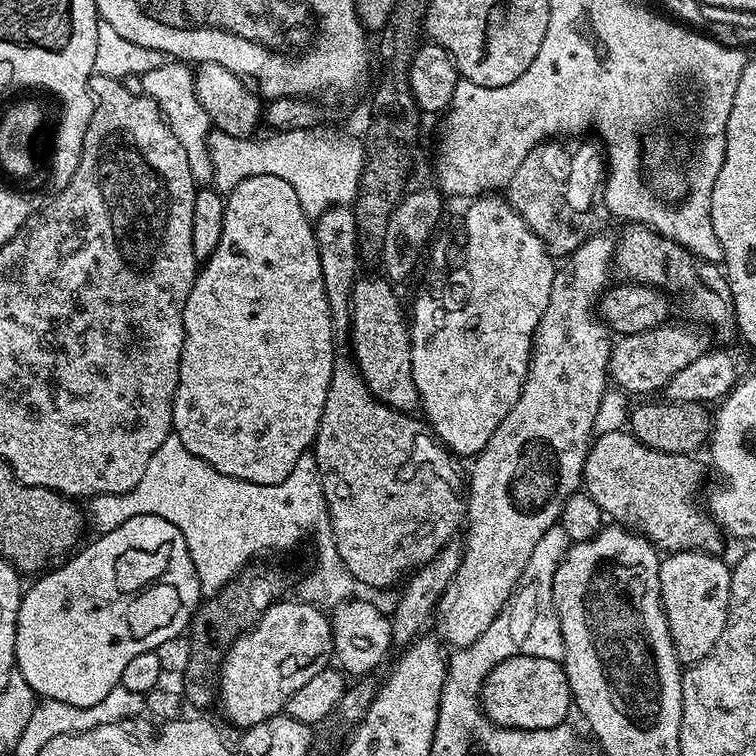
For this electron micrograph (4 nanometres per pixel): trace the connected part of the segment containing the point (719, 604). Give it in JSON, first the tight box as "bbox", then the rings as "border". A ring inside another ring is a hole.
{"bbox":[660,552,732,666],"border":[[[673,552],[660,562],[660,601],[672,631],[681,665],[691,666],[706,658],[722,638],[728,617],[732,568],[710,552]]]}

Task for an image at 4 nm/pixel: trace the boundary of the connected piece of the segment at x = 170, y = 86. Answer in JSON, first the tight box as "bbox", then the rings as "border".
{"bbox":[139,62,212,185],"border":[[[184,62],[164,63],[168,64],[156,64],[141,74],[139,91],[160,107],[164,121],[170,126],[174,138],[178,138],[182,150],[186,150],[186,162],[190,162],[190,174],[197,185],[211,185],[212,163],[208,153],[208,133],[212,128],[212,120],[206,110],[202,110],[202,102],[198,102],[193,69]]]}

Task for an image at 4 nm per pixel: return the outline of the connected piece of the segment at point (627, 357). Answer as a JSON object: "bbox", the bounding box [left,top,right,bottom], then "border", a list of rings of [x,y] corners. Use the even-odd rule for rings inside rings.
{"bbox":[608,324,708,395],"border":[[[663,324],[657,328],[640,331],[638,334],[619,337],[612,347],[608,360],[609,379],[621,391],[631,395],[648,394],[665,389],[670,378],[692,365],[698,357],[708,350],[705,336],[688,326]]]}

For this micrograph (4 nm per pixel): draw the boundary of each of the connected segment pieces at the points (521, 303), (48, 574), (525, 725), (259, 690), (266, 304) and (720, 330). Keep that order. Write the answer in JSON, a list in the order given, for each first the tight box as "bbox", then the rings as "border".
[{"bbox":[410,194,557,458],"border":[[[485,194],[479,198],[473,199],[472,204],[464,212],[464,241],[457,246],[453,252],[444,252],[441,256],[436,256],[423,269],[424,281],[420,284],[420,289],[416,292],[416,301],[410,304],[410,331],[412,334],[412,373],[414,374],[414,386],[420,395],[419,407],[422,409],[423,419],[429,428],[432,429],[433,436],[448,449],[449,452],[457,457],[475,458],[490,442],[494,430],[510,414],[514,402],[518,402],[522,386],[528,377],[528,363],[532,360],[532,340],[538,330],[538,322],[546,310],[546,302],[550,298],[550,286],[554,282],[554,274],[557,265],[554,258],[548,253],[548,248],[526,226],[526,222],[520,217],[511,206],[507,199],[501,198],[496,194]]]},{"bbox":[15,514,202,708],"border":[[[142,514],[122,522],[122,526],[118,526],[118,530],[99,533],[95,538],[97,540],[93,544],[86,545],[87,543],[85,543],[79,551],[69,555],[63,563],[56,566],[61,566],[61,568],[53,567],[51,570],[45,571],[37,579],[41,580],[32,589],[29,587],[25,591],[24,597],[20,600],[18,626],[16,627],[15,671],[32,687],[37,697],[66,702],[70,706],[78,706],[79,708],[94,706],[94,702],[102,702],[102,698],[106,698],[110,694],[110,690],[119,685],[122,670],[134,659],[134,654],[155,652],[162,642],[167,642],[175,636],[181,635],[191,625],[192,618],[202,603],[200,580],[196,576],[194,562],[190,558],[190,550],[186,546],[186,538],[182,538],[182,530],[178,530],[178,526],[174,526],[174,522],[166,522],[166,518],[158,518],[154,514]]]},{"bbox":[480,656,574,733],"border":[[[511,656],[503,660],[484,679],[484,688],[480,691],[480,702],[484,715],[496,725],[497,728],[520,728],[523,732],[547,733],[556,730],[560,723],[574,708],[570,682],[564,673],[563,663],[550,658],[534,658],[533,656]]]},{"bbox":[218,598,333,730],"border":[[[281,598],[271,604],[259,616],[255,625],[242,633],[224,655],[218,681],[218,708],[220,704],[225,718],[230,723],[237,724],[240,730],[253,728],[258,722],[266,722],[266,718],[281,715],[290,694],[302,690],[302,686],[306,686],[306,682],[310,682],[314,674],[318,674],[333,663],[332,622],[326,612],[324,616],[325,609],[300,598],[288,599]]]},{"bbox":[172,174,337,484],"border":[[[258,174],[238,182],[224,201],[226,214],[222,218],[222,238],[208,260],[196,273],[196,281],[190,290],[190,298],[184,303],[184,345],[180,351],[180,377],[172,403],[172,432],[190,454],[202,458],[214,470],[235,480],[245,480],[255,484],[277,484],[294,470],[294,462],[313,447],[316,431],[326,406],[326,390],[330,390],[332,363],[337,353],[332,352],[332,311],[326,302],[326,286],[322,282],[322,262],[316,249],[316,234],[313,221],[302,210],[294,186],[274,174]]]},{"bbox":[614,223,737,336],"border":[[[629,223],[628,228],[621,234],[620,240],[614,244],[614,268],[621,272],[623,279],[628,282],[640,282],[645,279],[644,260],[672,260],[668,268],[677,276],[676,288],[692,304],[701,304],[704,308],[712,308],[708,320],[716,327],[716,332],[720,336],[728,336],[731,332],[737,331],[736,309],[732,307],[732,298],[728,291],[728,277],[715,263],[696,262],[692,268],[692,273],[688,276],[688,264],[680,260],[686,256],[685,249],[675,244],[667,236],[661,236],[659,232],[651,229],[646,224]]]}]

